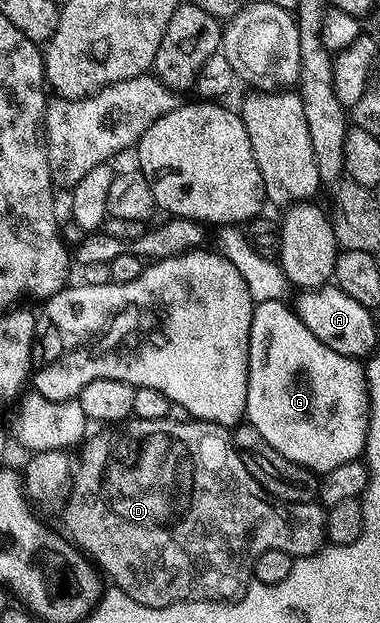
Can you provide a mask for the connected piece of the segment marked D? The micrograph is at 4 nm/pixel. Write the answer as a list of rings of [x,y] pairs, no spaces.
[[[136,417],[120,424],[116,429],[105,429],[102,435],[90,434],[84,440],[85,456],[75,471],[75,482],[71,488],[67,504],[64,506],[65,527],[69,530],[68,538],[86,556],[89,556],[107,576],[112,586],[119,588],[127,597],[131,597],[139,605],[148,607],[166,607],[176,603],[190,603],[191,601],[211,601],[212,603],[224,603],[232,601],[245,594],[245,588],[253,579],[253,566],[263,553],[271,549],[279,549],[283,553],[294,557],[303,555],[315,555],[322,547],[326,546],[327,515],[326,508],[320,502],[312,503],[284,503],[281,499],[274,499],[268,495],[247,473],[247,465],[239,457],[239,453],[233,444],[233,436],[226,428],[217,423],[202,423],[194,421],[171,421],[160,419],[159,421],[143,421]]]

